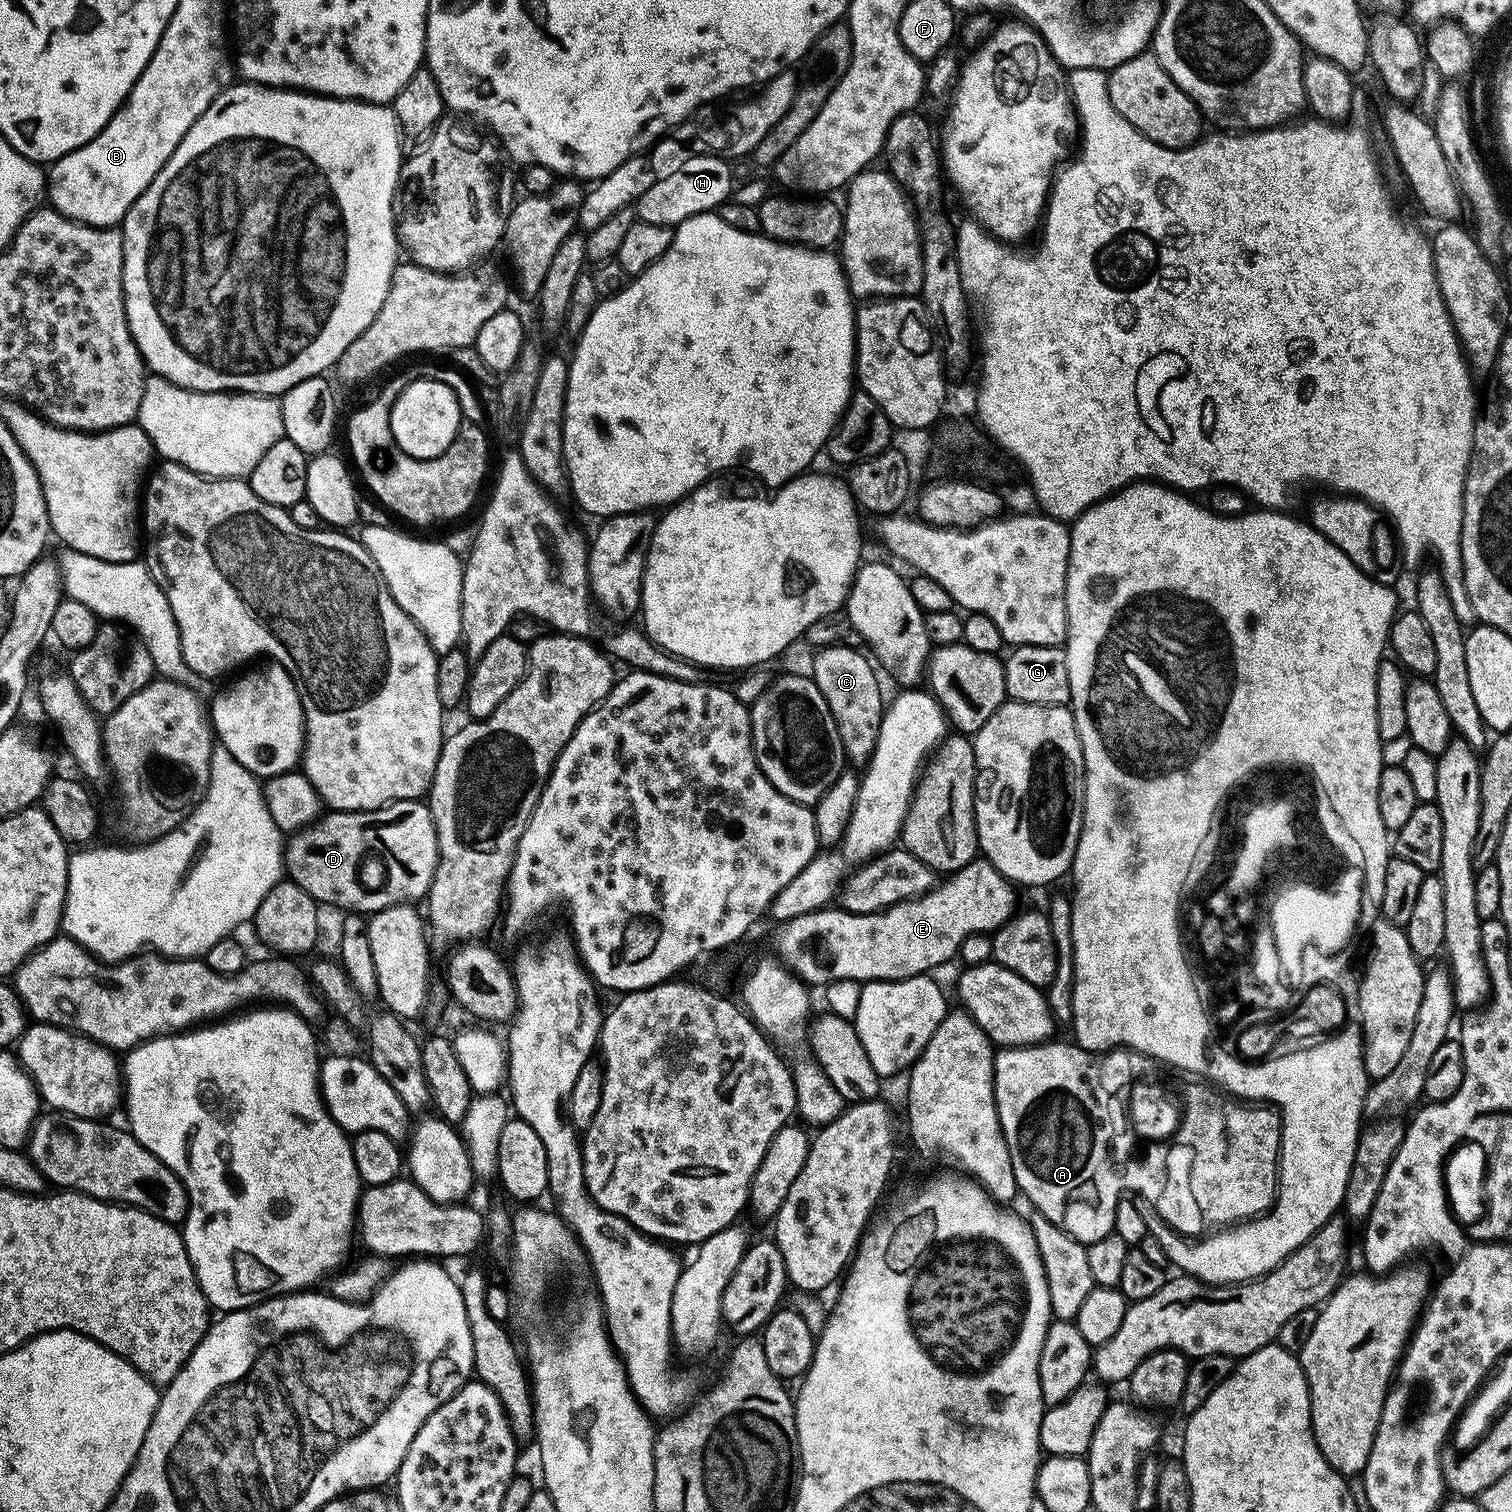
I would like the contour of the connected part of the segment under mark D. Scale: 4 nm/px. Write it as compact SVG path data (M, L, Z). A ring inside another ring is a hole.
M423 799L418 800L394 800L383 808L375 808L369 812L338 812L329 811L327 815L307 827L302 832L295 833L286 844L286 872L293 884L302 886L306 894L321 904L336 904L343 910L351 910L361 914L381 912L395 904L406 904L409 902L423 901L428 894L428 888L436 874L436 863L440 860L440 843L436 841L436 824L432 820L431 807Z

